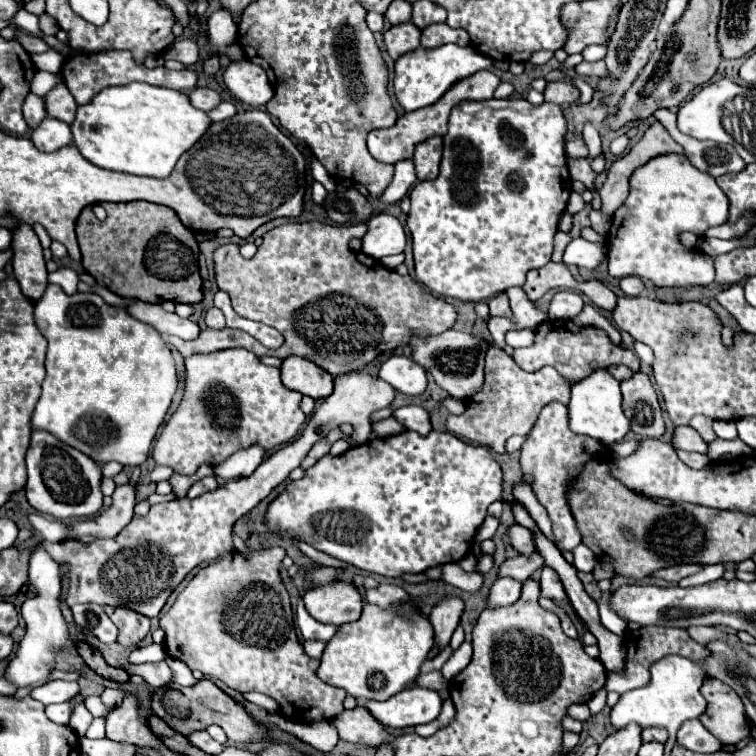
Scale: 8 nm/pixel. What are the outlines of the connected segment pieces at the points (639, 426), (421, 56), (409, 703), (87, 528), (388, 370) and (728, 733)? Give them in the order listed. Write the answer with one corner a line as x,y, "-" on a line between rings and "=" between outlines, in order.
638,371
632,381
624,381
620,387
624,395
622,407
630,421
630,429
640,437
660,439
666,431
666,425
650,377
=
442,45
434,49
418,47
396,61
394,75
394,93
398,103
406,111
416,111
420,107
428,107
436,103
454,83
478,73
482,69
490,69
490,59
474,47
458,47
458,45
=
412,687
392,695
388,701
362,701
362,707
384,727
406,729
430,723
438,717
442,699
436,691
=
118,485
112,493
112,505
92,519
76,521
68,525
68,537
74,541
82,541
88,545
94,539
110,539
116,537
122,527
132,519
134,513
134,487
132,485
=
394,355
382,363
378,375
404,395
420,395
428,385
426,371
414,359
404,355
=
706,681
702,695
708,701
702,725
726,745
736,745
750,735
750,725
740,697
722,681

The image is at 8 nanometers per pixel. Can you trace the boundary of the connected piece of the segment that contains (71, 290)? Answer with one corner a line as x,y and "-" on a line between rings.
60,267
58,271
54,271
54,273
48,275
48,283
56,283
56,285
62,287
64,293
74,295
74,293
76,293
76,285
78,285
78,275
76,275
76,271
72,271
72,269

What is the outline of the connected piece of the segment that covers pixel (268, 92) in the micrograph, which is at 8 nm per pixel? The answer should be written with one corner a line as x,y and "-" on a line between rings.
248,61
230,63
224,71
224,83
236,99
252,107
266,105
274,95
264,69

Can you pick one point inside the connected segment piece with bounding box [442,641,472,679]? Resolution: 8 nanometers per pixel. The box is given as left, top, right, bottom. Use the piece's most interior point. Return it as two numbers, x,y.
460,658

